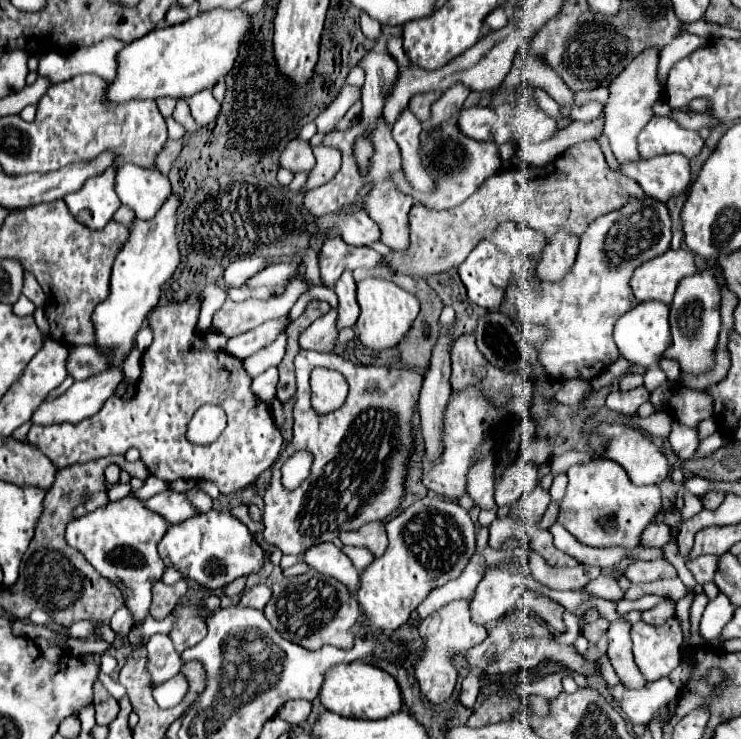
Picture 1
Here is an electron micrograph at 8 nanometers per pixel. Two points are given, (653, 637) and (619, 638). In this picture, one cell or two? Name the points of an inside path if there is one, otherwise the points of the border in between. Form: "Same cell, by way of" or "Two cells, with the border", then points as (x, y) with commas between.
Two cells, with the border (632, 625), (630, 631), (632, 653), (641, 674), (643, 674), (644, 679), (648, 683)

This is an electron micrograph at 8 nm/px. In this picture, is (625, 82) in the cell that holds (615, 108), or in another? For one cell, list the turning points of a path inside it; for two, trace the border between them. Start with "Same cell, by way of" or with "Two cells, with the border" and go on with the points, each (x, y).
Same cell, by way of (623, 95)

